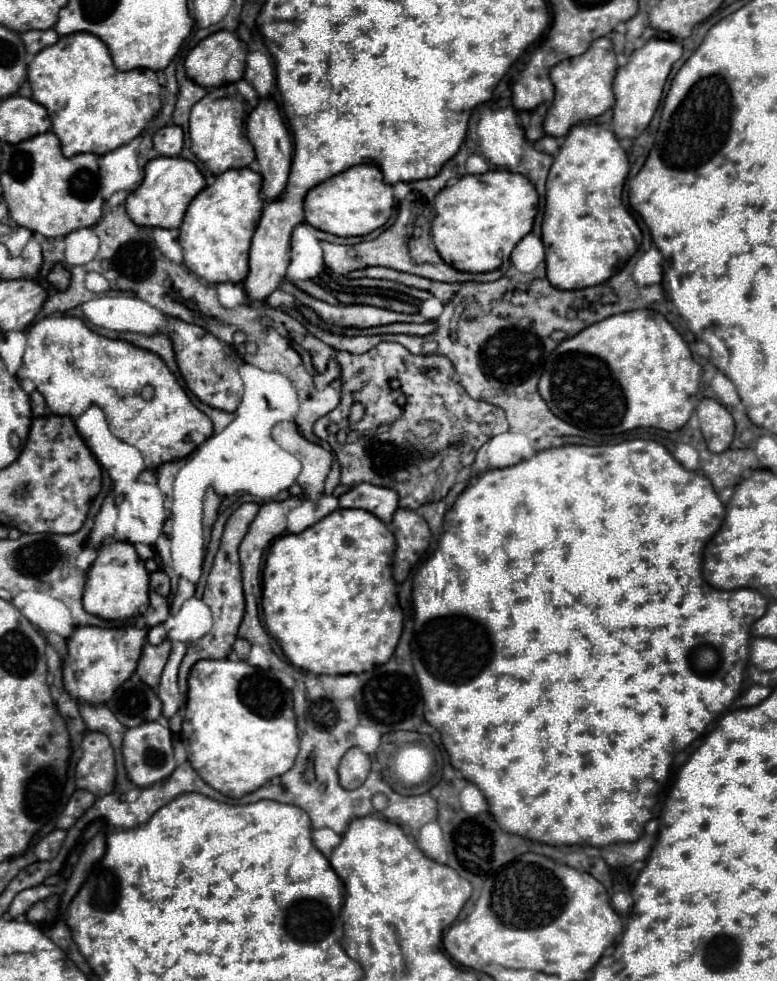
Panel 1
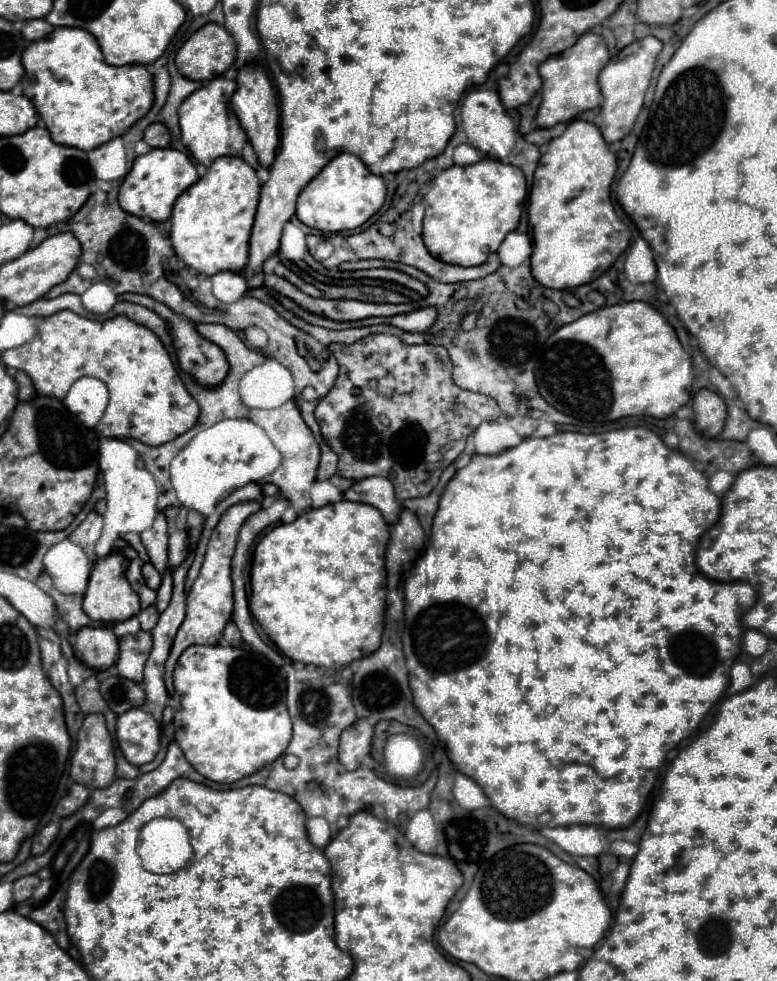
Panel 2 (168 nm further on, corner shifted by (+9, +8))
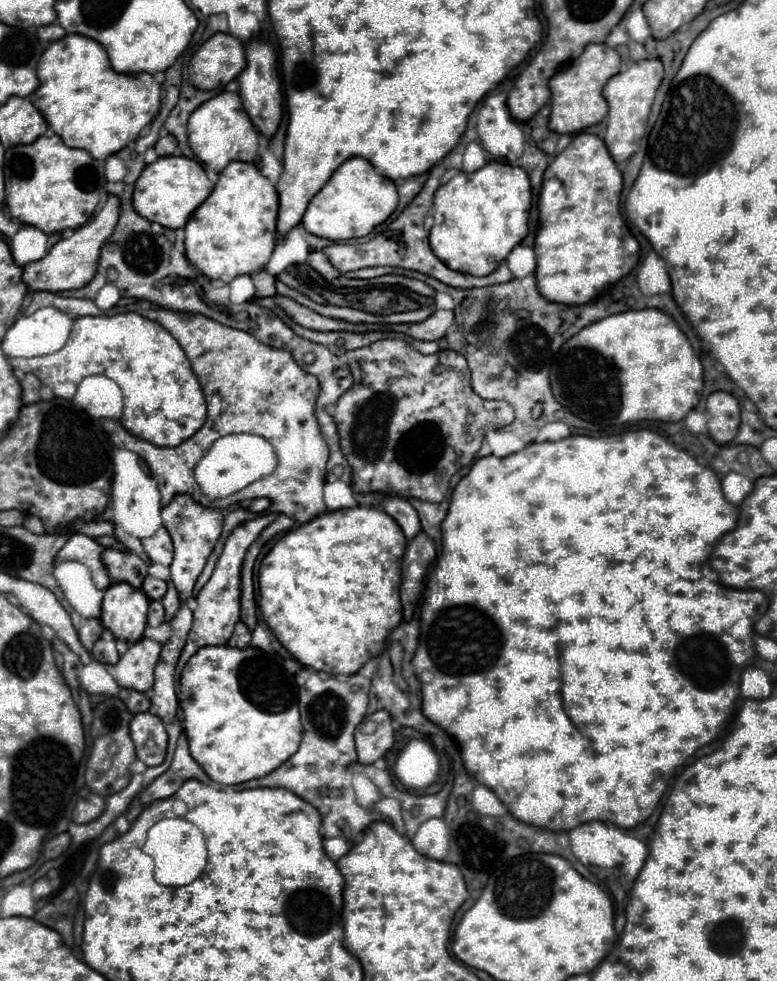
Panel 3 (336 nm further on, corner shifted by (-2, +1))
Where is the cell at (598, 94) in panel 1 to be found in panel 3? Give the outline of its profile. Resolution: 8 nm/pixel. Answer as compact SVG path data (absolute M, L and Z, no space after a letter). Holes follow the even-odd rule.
M590 43L580 57L576 57L568 67L560 69L550 79L550 129L554 133L580 133L590 125L600 123L608 113L608 103L604 103L604 83L620 71L620 55L616 49L604 43Z

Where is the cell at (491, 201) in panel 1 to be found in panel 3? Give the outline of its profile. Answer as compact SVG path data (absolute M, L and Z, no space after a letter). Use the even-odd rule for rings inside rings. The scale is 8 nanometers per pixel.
M492 161L474 173L458 173L434 195L434 227L430 229L432 251L450 269L468 275L490 275L498 263L516 247L528 233L528 211L532 205L530 179L522 167Z

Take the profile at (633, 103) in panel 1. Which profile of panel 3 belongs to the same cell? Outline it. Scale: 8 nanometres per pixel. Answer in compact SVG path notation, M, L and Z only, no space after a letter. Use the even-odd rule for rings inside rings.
M648 57L642 61L632 63L626 71L614 75L606 87L604 87L604 99L608 101L608 125L606 125L606 147L612 155L612 159L616 163L626 161L632 153L638 151L640 139L644 135L646 123L648 123L648 115L650 115L650 107L656 95L656 89L660 85L664 77L664 69L662 69L662 61L656 57Z

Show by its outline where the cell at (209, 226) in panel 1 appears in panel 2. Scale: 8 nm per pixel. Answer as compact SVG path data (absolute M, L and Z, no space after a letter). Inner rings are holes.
M239 156L217 158L209 166L209 172L185 190L173 206L171 242L175 254L189 268L205 276L223 270L241 272L249 260L249 236L259 202L259 188L255 170Z

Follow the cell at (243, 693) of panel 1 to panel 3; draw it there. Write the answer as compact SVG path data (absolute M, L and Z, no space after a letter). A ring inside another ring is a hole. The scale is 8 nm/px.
M202 647L184 667L180 677L180 709L184 711L184 733L190 743L190 753L220 785L238 785L250 779L266 777L284 761L288 761L300 745L302 721L298 711L298 689L294 675L284 669L278 655L268 655L256 647Z

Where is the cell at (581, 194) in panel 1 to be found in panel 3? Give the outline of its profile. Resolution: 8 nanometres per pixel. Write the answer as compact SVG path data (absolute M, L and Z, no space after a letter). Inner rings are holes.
M578 133L572 143L556 155L544 173L544 185L538 201L540 231L536 233L536 281L538 291L548 299L564 305L582 305L594 301L604 289L628 275L638 261L638 241L632 237L620 213L622 173L608 155L604 141L592 133Z

